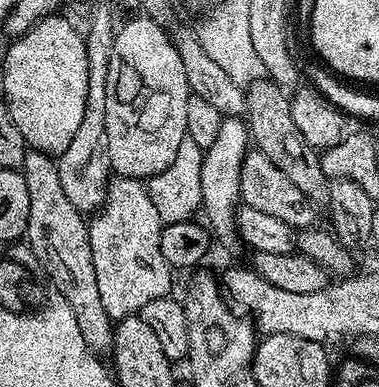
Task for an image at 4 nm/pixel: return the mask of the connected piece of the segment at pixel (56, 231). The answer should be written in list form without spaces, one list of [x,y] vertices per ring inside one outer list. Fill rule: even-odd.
[[[29,151],[24,159],[22,169],[26,178],[26,191],[30,194],[30,218],[28,219],[28,231],[26,233],[26,243],[32,252],[33,261],[52,279],[52,284],[56,287],[56,292],[63,303],[72,308],[74,318],[78,318],[78,330],[82,330],[82,338],[97,354],[104,354],[112,346],[112,330],[114,321],[102,310],[102,302],[98,298],[98,282],[94,278],[94,262],[90,258],[90,246],[88,245],[89,221],[85,213],[82,213],[66,198],[66,193],[62,190],[62,181],[58,178],[58,166],[53,157],[44,152]]]

